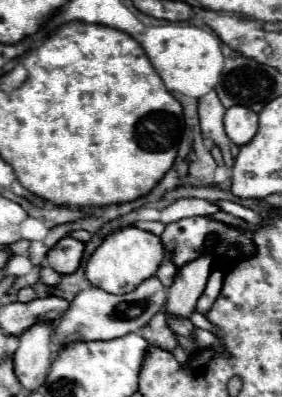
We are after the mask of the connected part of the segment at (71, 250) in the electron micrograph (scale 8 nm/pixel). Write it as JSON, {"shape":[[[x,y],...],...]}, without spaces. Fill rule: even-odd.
{"shape":[[[63,237],[49,253],[47,253],[47,263],[61,275],[75,273],[81,265],[85,253],[85,245],[77,241],[75,237]]]}

